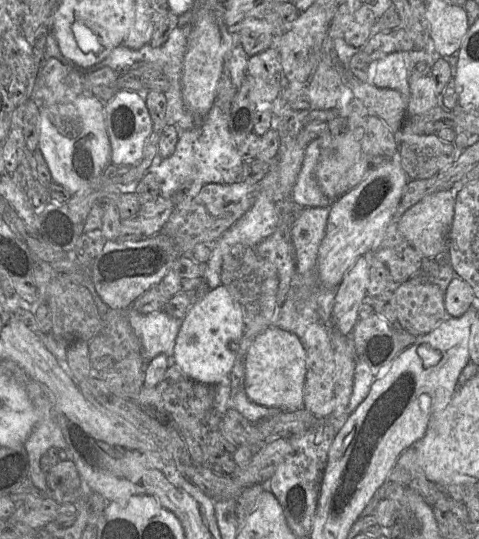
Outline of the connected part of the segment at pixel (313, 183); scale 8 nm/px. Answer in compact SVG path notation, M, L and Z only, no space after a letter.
M318 138L310 141L298 179L291 191L292 200L300 207L330 207L332 201L320 189L316 178L320 147Z

